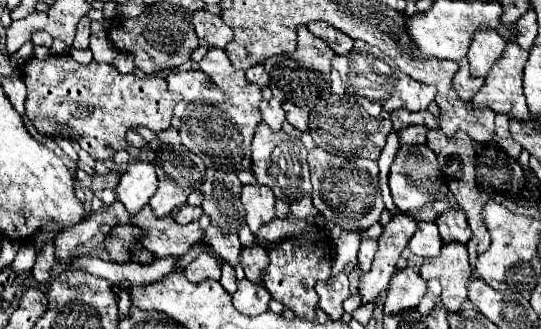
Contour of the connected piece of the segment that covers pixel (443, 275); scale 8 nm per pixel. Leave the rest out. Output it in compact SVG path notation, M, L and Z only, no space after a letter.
M448 243L442 247L442 253L434 259L424 259L420 265L420 277L422 279L438 279L442 283L442 303L448 313L458 313L462 311L462 303L466 301L466 283L472 279L472 269L468 263L468 251L460 243Z

